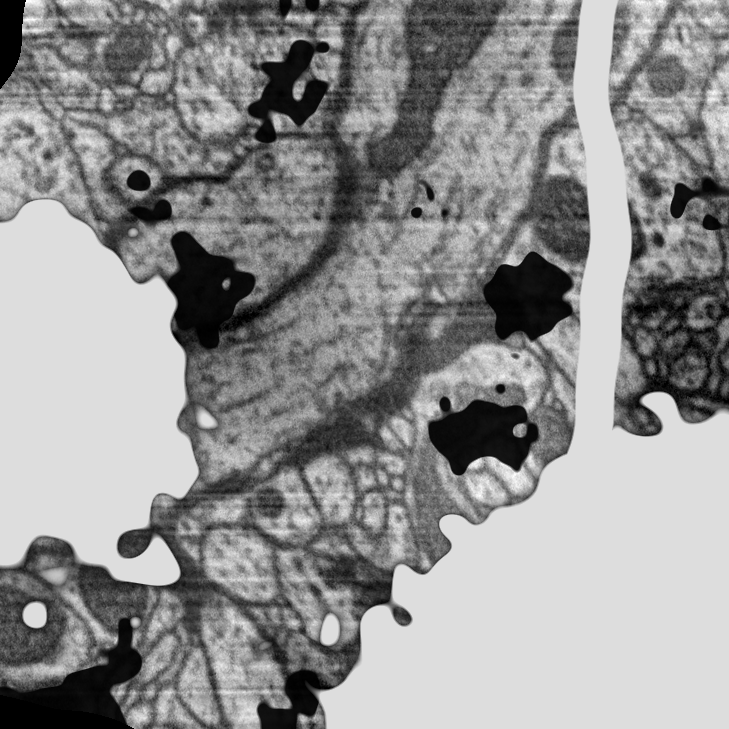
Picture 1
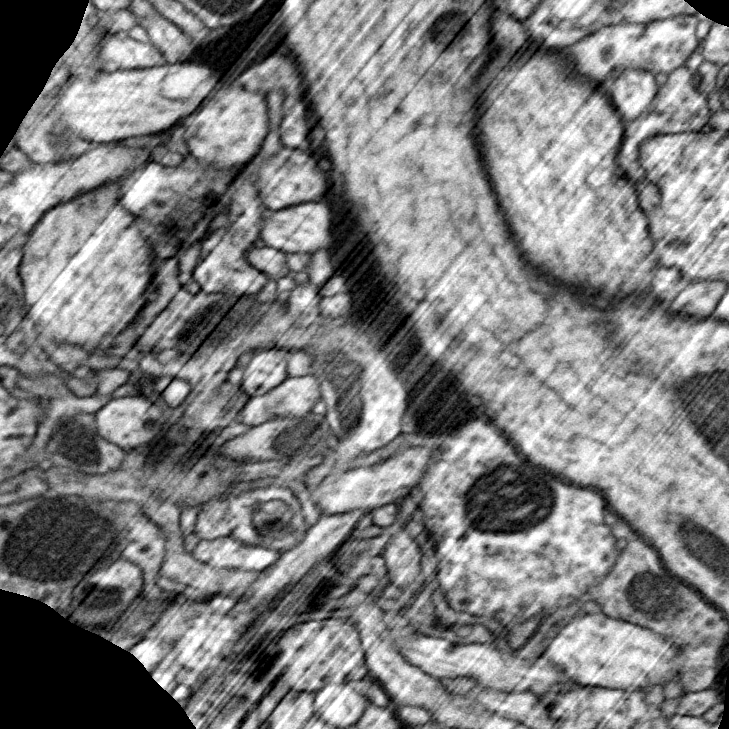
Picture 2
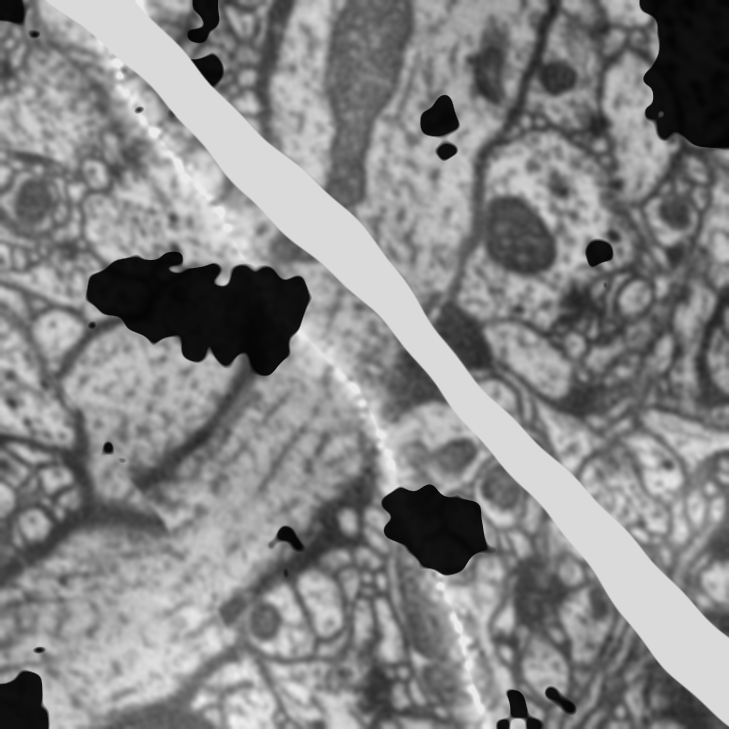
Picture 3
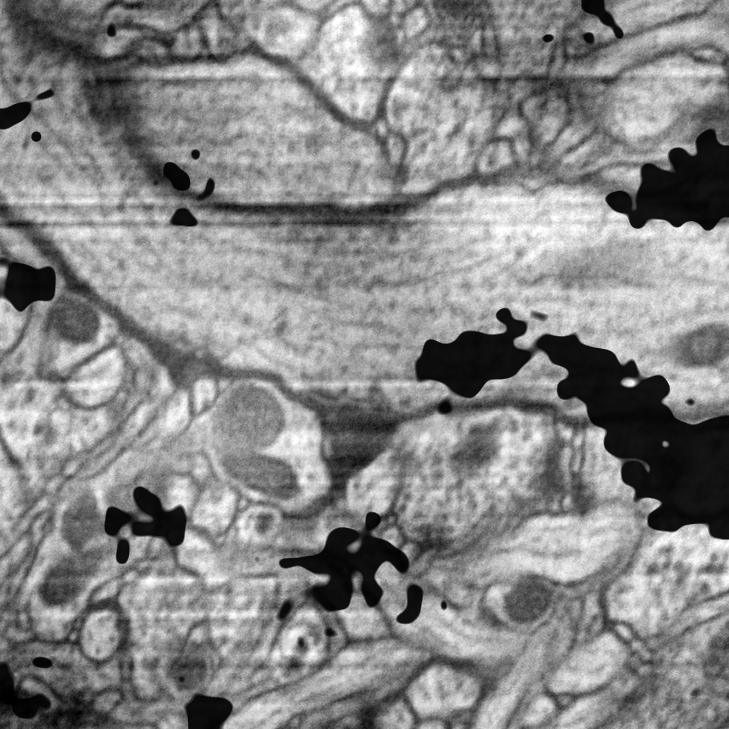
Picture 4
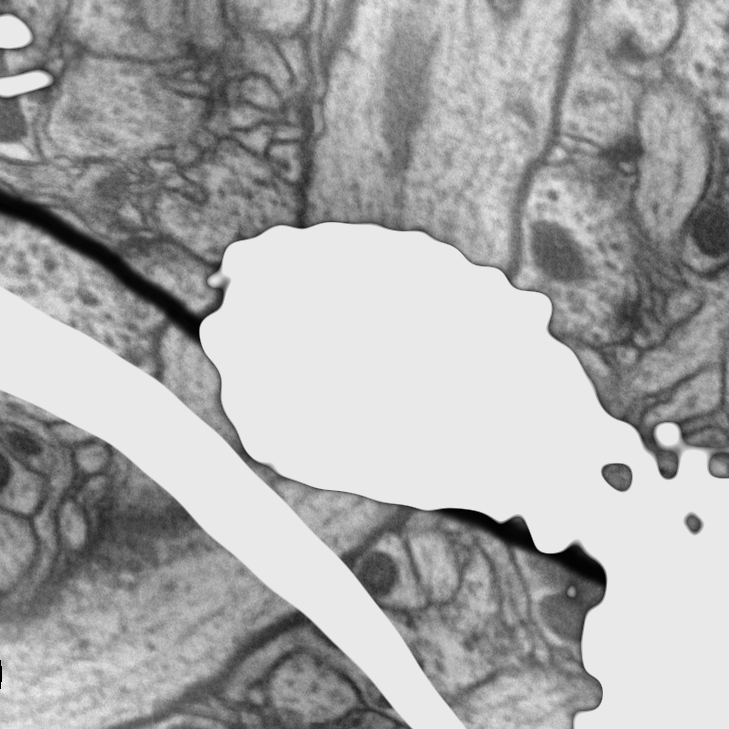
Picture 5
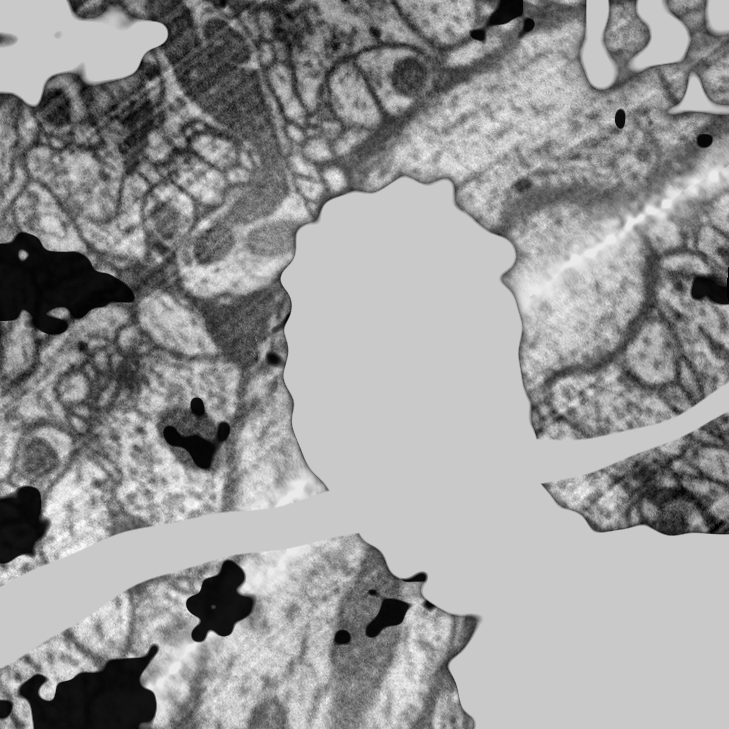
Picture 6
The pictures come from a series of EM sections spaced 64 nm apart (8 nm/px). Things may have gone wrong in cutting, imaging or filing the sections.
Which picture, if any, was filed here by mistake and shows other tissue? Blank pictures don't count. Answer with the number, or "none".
none

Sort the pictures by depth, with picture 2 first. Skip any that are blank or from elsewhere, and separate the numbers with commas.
2, 1, 3, 6, 5, 4

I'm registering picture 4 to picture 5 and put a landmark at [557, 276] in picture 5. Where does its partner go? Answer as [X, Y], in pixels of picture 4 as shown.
[452, 457]

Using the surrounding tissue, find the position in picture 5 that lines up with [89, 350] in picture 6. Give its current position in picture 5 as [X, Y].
[666, 346]

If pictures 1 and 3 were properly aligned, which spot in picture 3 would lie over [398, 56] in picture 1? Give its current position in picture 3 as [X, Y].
[319, 110]

